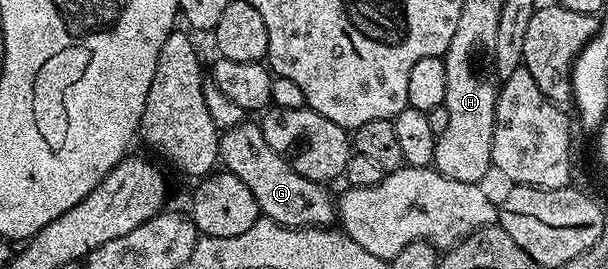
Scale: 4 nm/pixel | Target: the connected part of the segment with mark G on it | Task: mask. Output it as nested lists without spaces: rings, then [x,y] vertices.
[[[246,120],[234,128],[223,131],[220,137],[219,161],[229,174],[238,176],[246,188],[250,188],[254,200],[258,200],[258,208],[263,217],[274,220],[283,226],[314,226],[328,228],[337,221],[338,202],[328,191],[327,185],[306,180],[306,176],[298,176],[270,144],[266,144],[266,136],[262,136],[259,125],[255,121]]]

